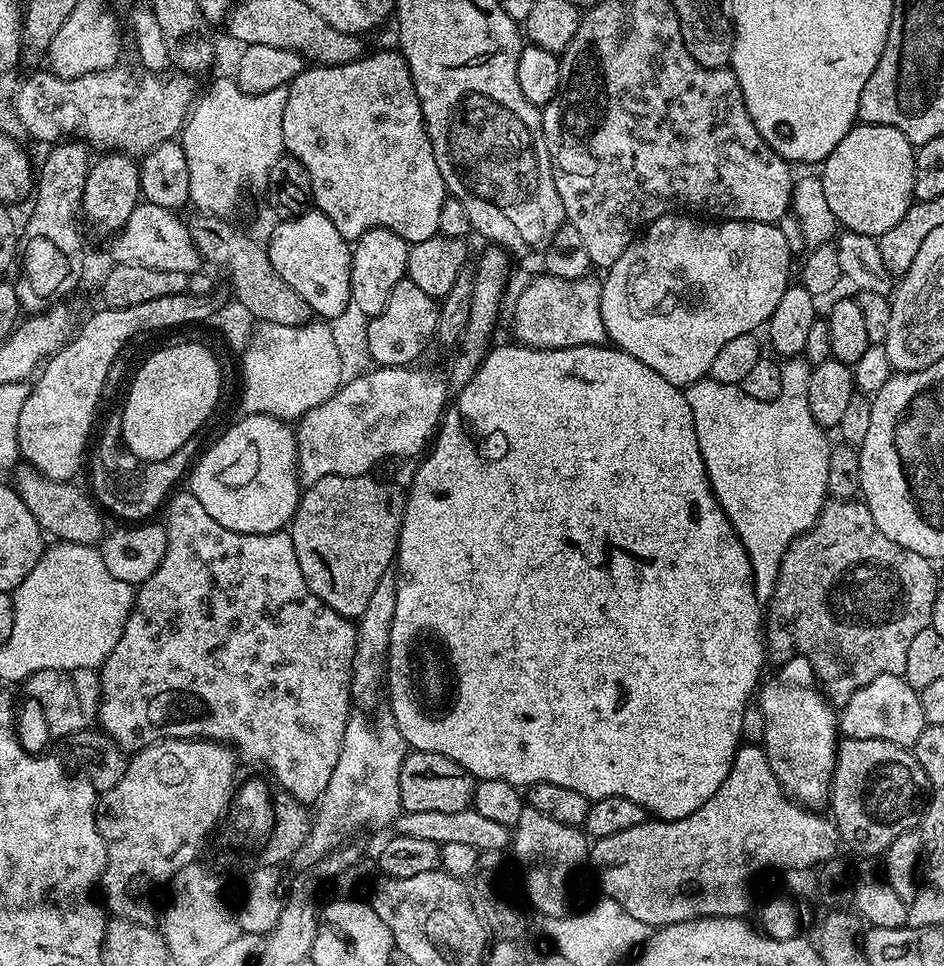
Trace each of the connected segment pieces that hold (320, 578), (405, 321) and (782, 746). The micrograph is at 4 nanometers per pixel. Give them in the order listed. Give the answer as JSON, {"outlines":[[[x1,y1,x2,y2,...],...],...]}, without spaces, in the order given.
{"outlines":[[[327,476,307,485,290,525,306,586,330,610,349,618,363,614,379,578,394,564,404,521,405,489,374,477]],[[402,279,390,290,390,302,376,316,368,321,366,345,377,365,385,368,412,366,428,348,428,343,436,336,438,314,437,301,430,294,418,290,410,279]],[[804,656,787,657,781,664,784,665,763,681,758,692,758,707,766,718,762,747,784,793,797,804,816,810,829,799,832,790,838,716,827,695,817,687,816,671]]]}

